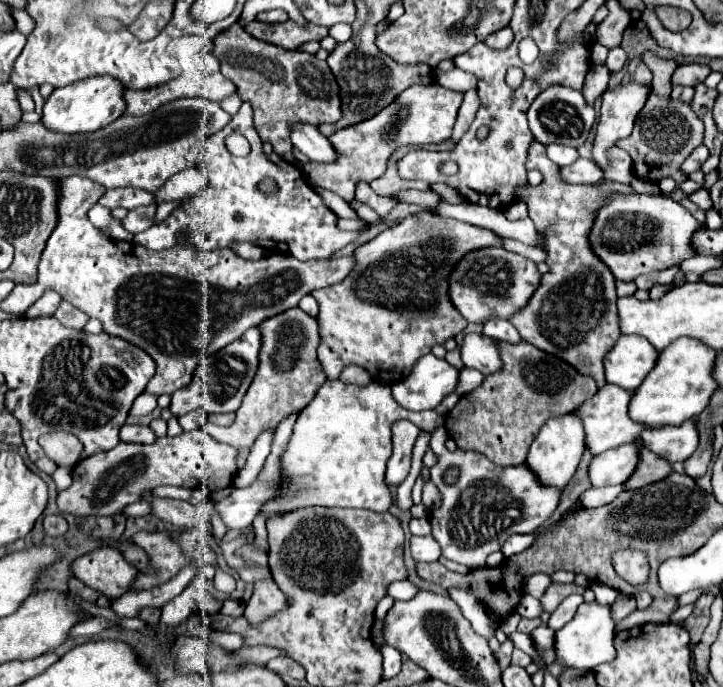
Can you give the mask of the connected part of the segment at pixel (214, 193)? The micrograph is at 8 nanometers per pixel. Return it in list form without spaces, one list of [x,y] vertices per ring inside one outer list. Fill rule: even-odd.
[[[243,103],[231,123],[207,139],[205,159],[199,161],[199,169],[209,177],[207,187],[191,201],[177,207],[163,223],[137,233],[133,243],[153,251],[163,251],[175,247],[181,235],[189,233],[189,245],[205,253],[229,247],[233,241],[249,241],[273,253],[287,253],[301,261],[311,261],[329,259],[335,251],[343,249],[361,235],[359,231],[341,231],[335,227],[337,215],[321,201],[317,191],[301,179],[301,171],[295,165],[285,161],[271,163],[261,149],[259,135],[255,135],[251,103]],[[231,133],[241,133],[247,137],[253,147],[247,157],[235,157],[227,151],[225,137]],[[263,179],[273,179],[277,191],[261,193],[259,183]],[[237,215],[241,217],[239,221]]]

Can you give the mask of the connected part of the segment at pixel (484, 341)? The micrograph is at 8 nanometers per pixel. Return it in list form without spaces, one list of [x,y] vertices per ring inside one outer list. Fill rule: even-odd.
[[[467,333],[461,345],[461,359],[465,367],[477,369],[483,375],[493,375],[503,369],[503,361],[499,357],[499,339],[487,337],[483,333]]]

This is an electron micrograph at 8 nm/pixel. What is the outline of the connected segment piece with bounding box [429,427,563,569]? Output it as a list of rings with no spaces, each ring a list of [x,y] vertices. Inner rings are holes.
[[[439,427],[437,431],[433,431],[431,435],[431,443],[429,447],[433,449],[433,453],[439,457],[437,465],[431,467],[431,481],[439,487],[441,495],[443,495],[443,505],[439,509],[435,509],[429,515],[431,527],[433,527],[433,537],[437,539],[437,543],[441,545],[441,553],[443,557],[457,561],[469,569],[481,569],[485,565],[485,559],[489,553],[493,551],[501,551],[501,545],[505,543],[507,537],[515,535],[515,533],[537,533],[541,529],[541,525],[545,521],[549,521],[549,517],[553,515],[553,511],[557,509],[559,501],[561,501],[561,491],[559,487],[547,487],[543,485],[535,473],[521,463],[519,467],[495,467],[485,455],[477,453],[477,451],[447,451],[445,449],[445,429]],[[455,467],[459,469],[459,477],[455,483],[445,483],[445,473]]]

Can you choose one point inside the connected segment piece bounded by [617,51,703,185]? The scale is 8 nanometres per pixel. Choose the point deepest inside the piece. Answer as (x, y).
(666, 131)

